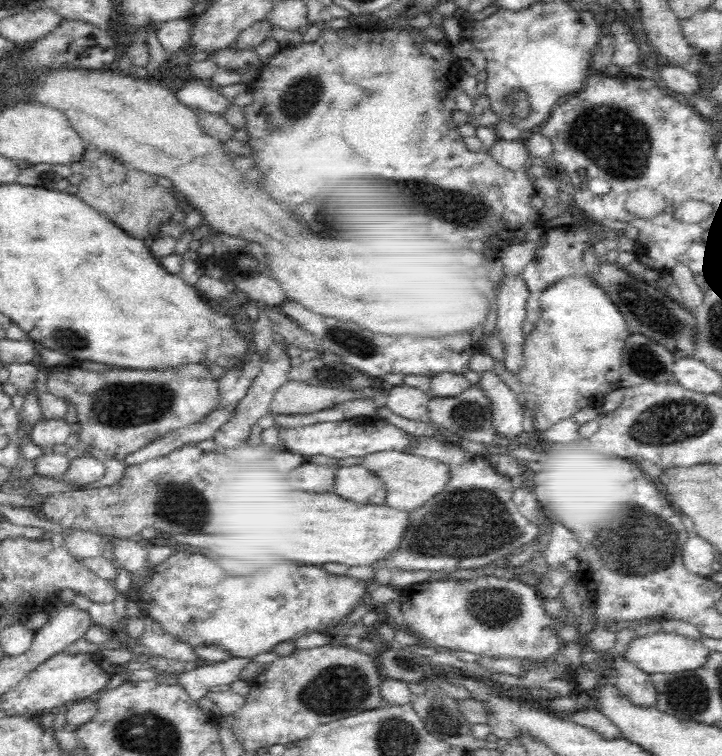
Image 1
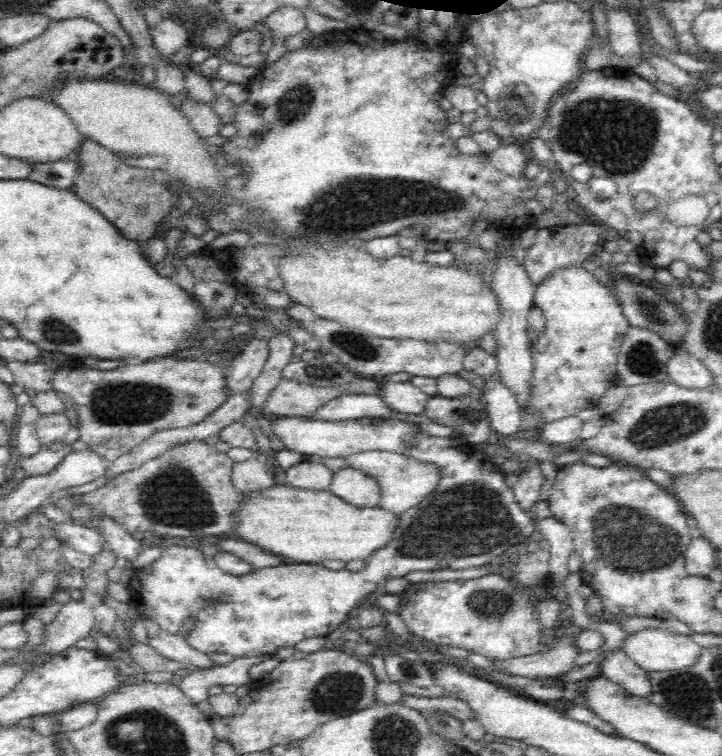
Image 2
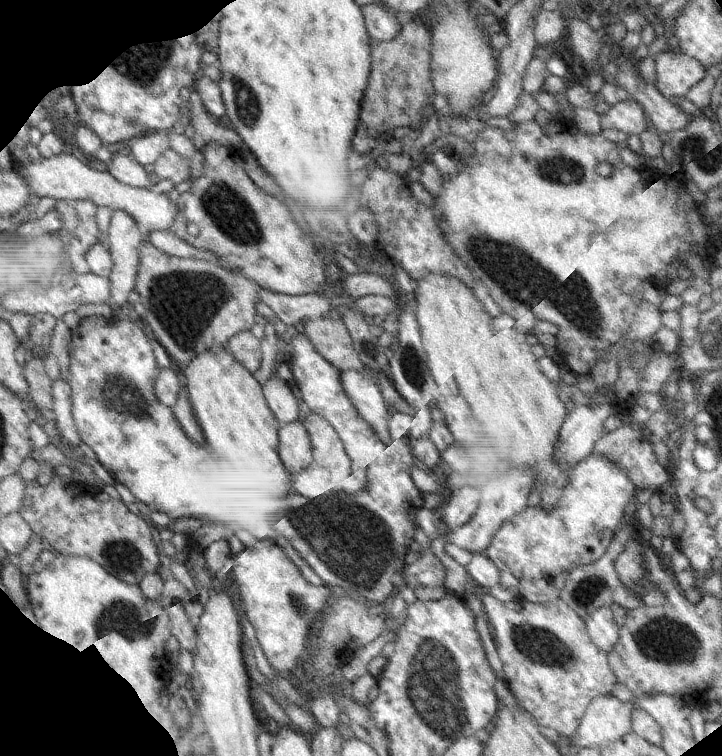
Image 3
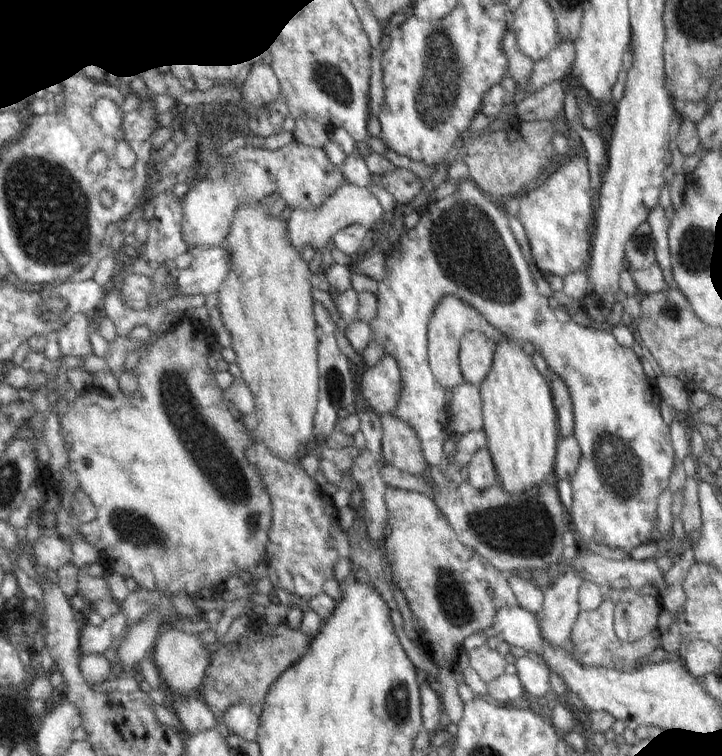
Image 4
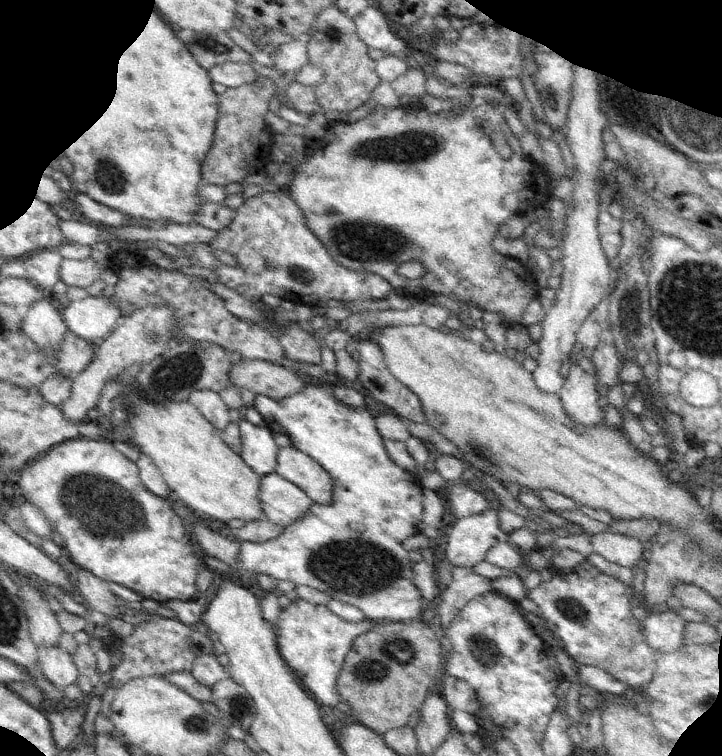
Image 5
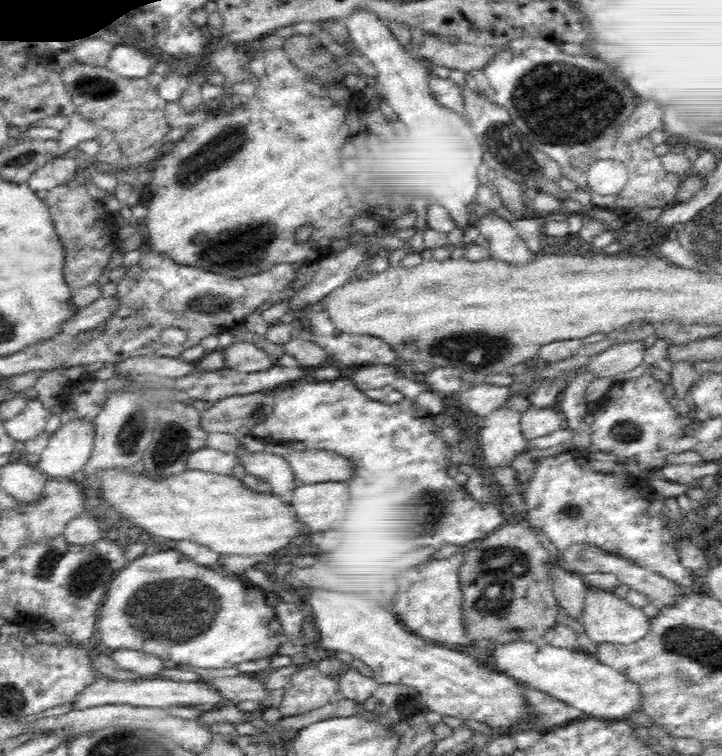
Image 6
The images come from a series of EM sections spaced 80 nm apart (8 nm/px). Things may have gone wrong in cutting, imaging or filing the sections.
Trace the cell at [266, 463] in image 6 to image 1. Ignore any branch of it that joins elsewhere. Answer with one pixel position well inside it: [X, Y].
[313, 478]

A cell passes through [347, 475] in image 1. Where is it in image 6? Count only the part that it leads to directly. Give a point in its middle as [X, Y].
[323, 508]

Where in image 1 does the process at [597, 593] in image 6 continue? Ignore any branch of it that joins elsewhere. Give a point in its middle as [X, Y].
[667, 652]

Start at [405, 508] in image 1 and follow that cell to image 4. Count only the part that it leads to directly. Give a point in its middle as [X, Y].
[454, 317]

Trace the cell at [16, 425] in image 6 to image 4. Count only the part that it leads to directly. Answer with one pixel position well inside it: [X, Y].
[489, 664]

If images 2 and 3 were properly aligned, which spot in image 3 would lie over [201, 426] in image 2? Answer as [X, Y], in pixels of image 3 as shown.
[257, 287]

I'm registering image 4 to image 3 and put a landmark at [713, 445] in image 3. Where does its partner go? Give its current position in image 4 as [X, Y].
[95, 208]

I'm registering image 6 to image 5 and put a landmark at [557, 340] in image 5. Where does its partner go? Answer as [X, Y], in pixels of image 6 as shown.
[463, 215]

